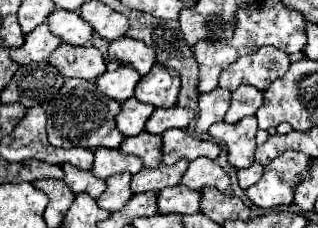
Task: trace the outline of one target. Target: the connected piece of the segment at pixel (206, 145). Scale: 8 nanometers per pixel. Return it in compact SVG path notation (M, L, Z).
M166 130L162 134L164 140L164 162L174 164L180 158L186 160L196 160L200 156L206 156L210 160L216 160L218 154L222 152L220 144L212 140L200 140L186 130Z

